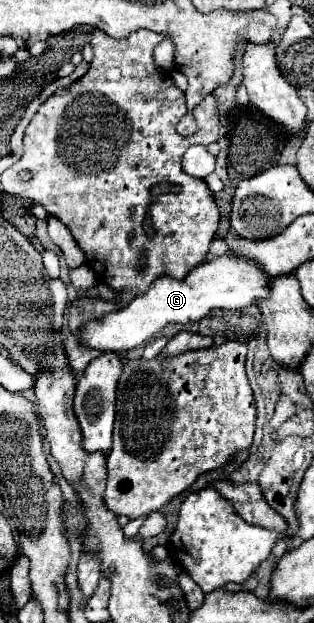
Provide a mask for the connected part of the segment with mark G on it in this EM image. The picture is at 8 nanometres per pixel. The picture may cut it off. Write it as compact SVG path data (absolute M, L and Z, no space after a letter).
M232 254L196 266L182 280L164 274L156 278L144 294L136 296L124 308L84 322L78 330L78 342L86 348L96 348L100 352L128 352L150 342L154 336L158 336L158 332L162 332L170 324L198 322L212 308L242 310L254 304L256 300L268 294L268 282L264 280L268 280L268 276L258 264Z

